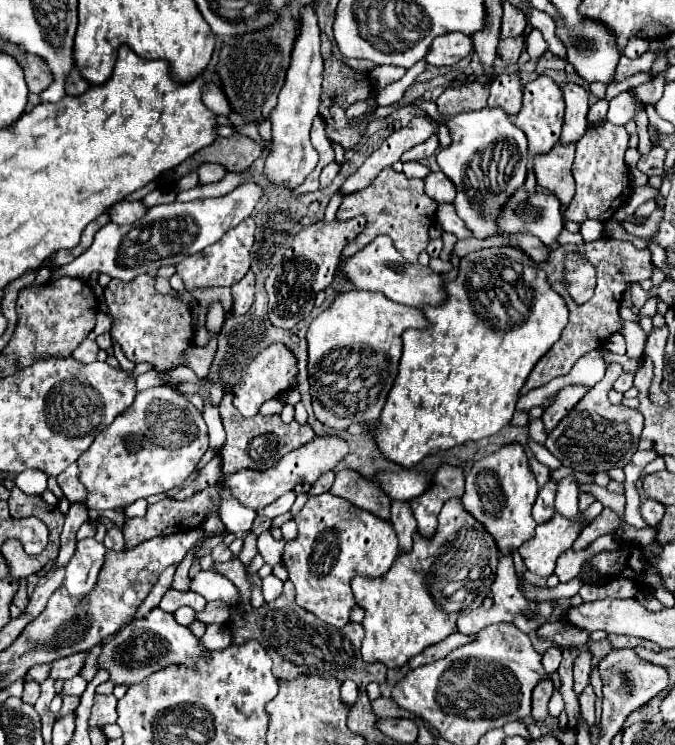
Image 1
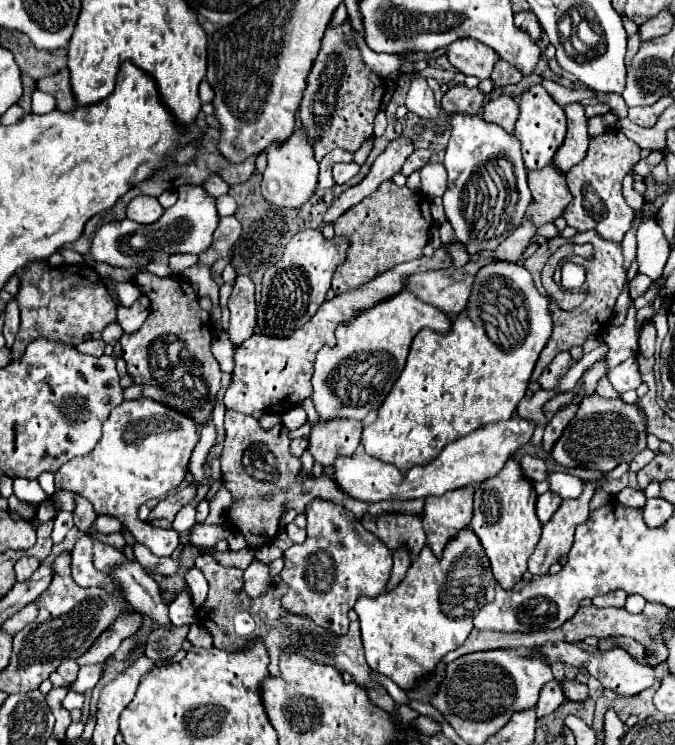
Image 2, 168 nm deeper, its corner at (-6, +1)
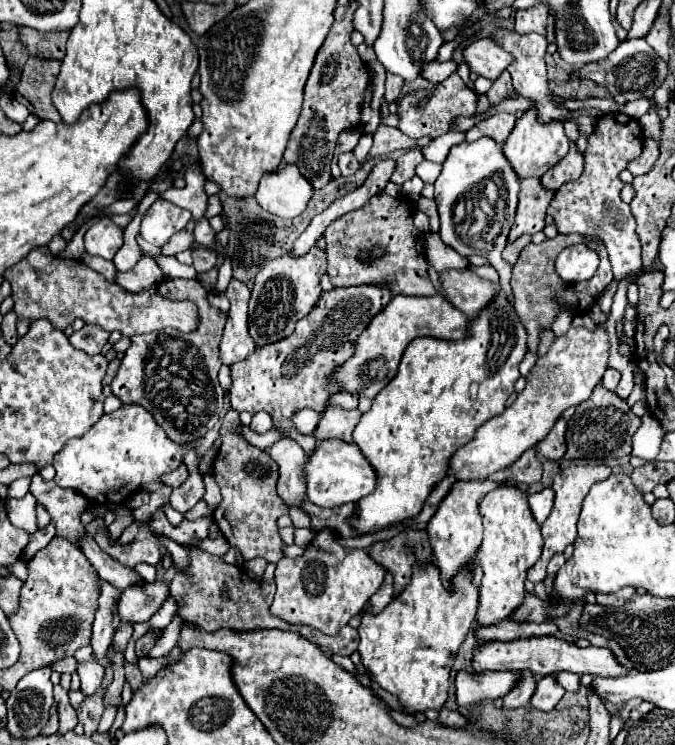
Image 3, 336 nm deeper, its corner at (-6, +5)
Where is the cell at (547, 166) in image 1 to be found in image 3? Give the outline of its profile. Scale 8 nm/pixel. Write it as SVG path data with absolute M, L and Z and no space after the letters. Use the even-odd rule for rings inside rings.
M539 178L521 180L519 206L515 222L511 226L509 242L515 242L523 234L535 234L545 228L545 210L553 198L553 190L543 190Z

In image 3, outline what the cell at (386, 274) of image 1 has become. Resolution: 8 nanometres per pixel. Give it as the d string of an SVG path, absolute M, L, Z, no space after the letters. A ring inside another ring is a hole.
M471 268L449 270L441 274L441 284L445 288L447 300L463 310L471 320L475 320L485 302L491 302L491 298L499 292L493 282L479 278Z

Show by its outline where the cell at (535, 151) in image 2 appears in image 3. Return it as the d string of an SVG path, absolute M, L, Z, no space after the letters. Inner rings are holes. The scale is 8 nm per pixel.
M529 108L515 124L513 132L509 134L507 142L503 144L503 154L507 160L511 160L511 168L515 170L517 178L541 178L555 162L559 162L569 150L569 140L563 132L561 122L551 122L551 124L539 124L537 114L533 108Z

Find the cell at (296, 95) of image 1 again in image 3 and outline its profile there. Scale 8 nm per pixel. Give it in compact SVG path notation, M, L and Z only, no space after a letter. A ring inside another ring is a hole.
M287 164L281 170L261 178L255 198L265 212L279 218L295 218L307 208L311 194L313 188L299 174L297 166Z

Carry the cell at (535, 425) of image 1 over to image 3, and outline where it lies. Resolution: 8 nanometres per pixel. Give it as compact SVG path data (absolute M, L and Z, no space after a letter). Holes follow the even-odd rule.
M549 328L541 330L541 332L539 332L539 348L537 348L537 354L539 354L539 356L541 356L541 354L547 354L545 350L549 350L549 346L551 346L553 340L555 340L555 334L553 334Z

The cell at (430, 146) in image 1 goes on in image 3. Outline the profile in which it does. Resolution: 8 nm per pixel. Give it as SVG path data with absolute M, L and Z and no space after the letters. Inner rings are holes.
M419 148L407 150L403 156L397 158L397 168L395 168L393 176L391 176L391 182L395 182L397 186L401 186L401 184L407 182L409 178L413 178L413 176L415 176L415 166L417 166L419 162L423 162L421 150L419 150Z

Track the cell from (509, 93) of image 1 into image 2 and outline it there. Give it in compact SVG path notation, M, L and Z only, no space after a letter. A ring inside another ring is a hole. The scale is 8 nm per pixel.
M501 94L495 100L489 100L483 108L483 118L503 126L507 132L513 132L513 126L519 116L519 104L513 94Z

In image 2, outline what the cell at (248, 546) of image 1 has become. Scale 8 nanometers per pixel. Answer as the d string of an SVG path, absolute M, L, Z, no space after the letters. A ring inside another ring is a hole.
M253 560L249 564L249 568L245 570L245 590L251 598L259 598L263 596L271 586L271 574L269 574L269 566L265 566L259 560Z

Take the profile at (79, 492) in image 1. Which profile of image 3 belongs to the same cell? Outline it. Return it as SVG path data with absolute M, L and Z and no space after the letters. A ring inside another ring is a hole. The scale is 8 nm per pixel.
M99 530L95 536L97 544L101 546L101 550L105 550L107 554L111 554L117 562L121 562L123 566L131 566L135 568L135 564L139 562L147 562L157 566L161 560L161 550L159 550L159 542L155 540L147 540L147 538L135 538L129 546L121 546L119 542L111 544L109 542L109 532L107 530Z

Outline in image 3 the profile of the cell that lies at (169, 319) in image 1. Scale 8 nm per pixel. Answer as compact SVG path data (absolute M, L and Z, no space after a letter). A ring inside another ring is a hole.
M165 278L157 292L171 300L189 300L199 308L199 326L191 334L179 334L177 330L165 328L159 334L133 336L131 346L121 360L121 368L111 382L111 392L121 400L121 404L139 404L153 414L155 422L163 426L167 438L179 444L191 444L205 436L207 430L215 426L223 410L223 388L219 386L217 372L221 368L219 360L219 340L227 314L207 300L207 290L199 280Z

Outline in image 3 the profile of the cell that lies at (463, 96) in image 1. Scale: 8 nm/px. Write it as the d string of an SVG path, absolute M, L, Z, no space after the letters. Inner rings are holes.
M455 72L433 90L411 90L405 96L401 96L397 100L397 116L399 116L397 128L413 140L419 140L423 136L437 138L451 130L455 118L475 116L475 112L477 112L477 96L463 84L459 74Z

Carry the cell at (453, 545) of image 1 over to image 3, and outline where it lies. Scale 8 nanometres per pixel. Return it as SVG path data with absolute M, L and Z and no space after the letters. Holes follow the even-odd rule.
M429 564L427 568L415 568L413 580L409 586L393 598L393 602L381 614L363 614L359 626L359 654L361 664L369 672L369 678L375 680L383 690L399 698L399 706L405 714L417 714L425 710L441 710L447 694L449 694L449 672L453 668L453 660L475 620L477 610L477 588L471 584L471 574L463 572L453 578L453 590L445 590L439 578L437 566Z

